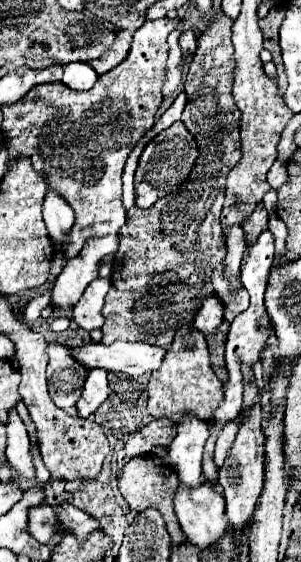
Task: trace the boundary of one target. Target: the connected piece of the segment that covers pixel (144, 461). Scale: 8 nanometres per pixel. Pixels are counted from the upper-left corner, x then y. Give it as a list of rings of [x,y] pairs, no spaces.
[[[141,456],[141,458],[133,458],[131,462],[127,462],[123,466],[123,474],[119,478],[119,490],[125,496],[125,500],[129,502],[131,510],[135,512],[143,512],[145,508],[157,508],[165,522],[167,522],[167,530],[171,534],[173,546],[179,546],[181,540],[185,538],[181,532],[181,526],[177,522],[177,516],[173,512],[173,492],[177,488],[177,474],[171,466],[159,466],[155,464],[155,460],[151,460],[151,456]]]

